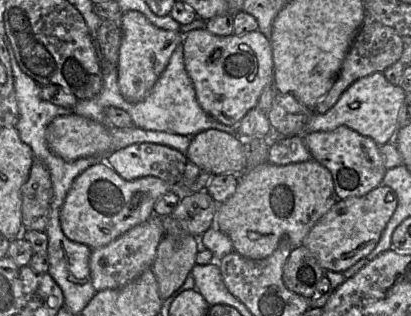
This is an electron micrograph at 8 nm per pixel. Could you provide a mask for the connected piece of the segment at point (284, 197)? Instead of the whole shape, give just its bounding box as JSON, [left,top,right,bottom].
[215,160,337,259]

